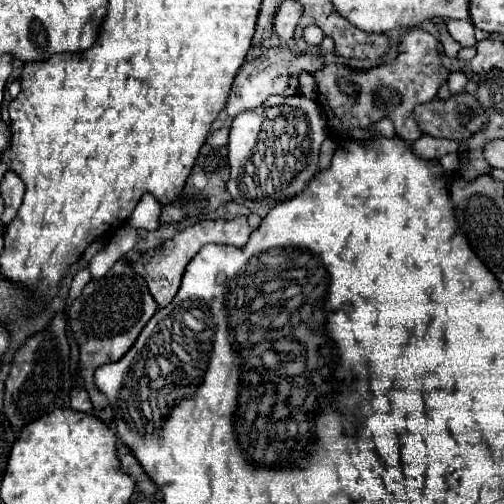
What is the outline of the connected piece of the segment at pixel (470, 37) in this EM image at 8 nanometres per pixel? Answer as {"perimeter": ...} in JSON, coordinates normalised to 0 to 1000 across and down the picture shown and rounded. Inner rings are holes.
{"perimeter":[[[923,38],[923,42],[899,42],[895,50],[891,50],[891,65],[895,65],[895,73],[915,89],[915,93],[942,93],[942,54],[938,54],[938,46],[931,42],[931,38]]]}

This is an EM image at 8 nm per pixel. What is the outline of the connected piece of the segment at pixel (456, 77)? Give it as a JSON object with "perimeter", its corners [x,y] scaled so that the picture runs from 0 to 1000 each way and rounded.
{"perimeter":[[[907,141],[907,145],[895,145],[895,149],[891,149],[887,165],[891,165],[895,185],[911,185],[911,181],[919,181],[919,177],[923,177],[927,153],[923,153],[923,145],[911,145],[911,141]]]}

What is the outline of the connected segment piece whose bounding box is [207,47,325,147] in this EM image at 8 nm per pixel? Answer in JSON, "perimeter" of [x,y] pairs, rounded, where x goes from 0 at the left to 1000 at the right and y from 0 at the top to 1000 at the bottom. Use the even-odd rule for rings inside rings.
{"perimeter":[[[518,93],[518,105],[506,109],[498,121],[490,121],[474,137],[474,145],[470,145],[470,153],[462,161],[454,204],[438,220],[438,228],[427,236],[427,244],[419,248],[419,260],[411,268],[411,284],[423,288],[423,292],[450,288],[454,252],[458,252],[458,240],[466,236],[470,224],[482,224],[482,220],[494,220],[494,216],[510,216],[514,208],[526,204],[526,196],[534,188],[562,188],[562,192],[589,188],[593,185],[593,149],[601,141],[621,149],[641,129],[645,129],[641,125],[641,109],[629,97],[609,101],[609,105],[581,105],[581,101],[565,97],[565,93]]]}

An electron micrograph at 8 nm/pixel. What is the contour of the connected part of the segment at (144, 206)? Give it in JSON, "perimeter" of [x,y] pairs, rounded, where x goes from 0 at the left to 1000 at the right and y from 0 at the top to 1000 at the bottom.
{"perimeter":[[[284,387],[280,399],[272,403],[260,435],[256,435],[256,446],[268,450],[268,454],[292,454],[292,458],[308,458],[319,450],[319,407],[312,403],[312,395],[304,387]]]}

